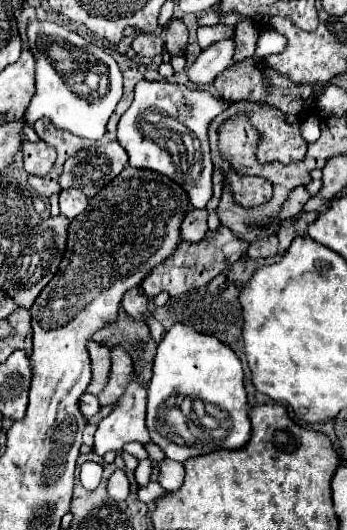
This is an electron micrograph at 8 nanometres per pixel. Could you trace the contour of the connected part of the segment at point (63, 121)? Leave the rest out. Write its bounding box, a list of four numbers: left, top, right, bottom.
[24,21,124,141]

